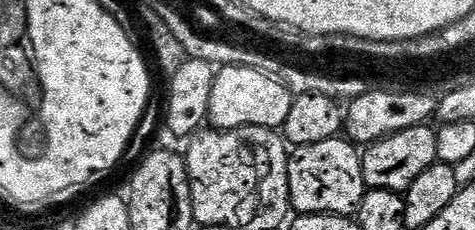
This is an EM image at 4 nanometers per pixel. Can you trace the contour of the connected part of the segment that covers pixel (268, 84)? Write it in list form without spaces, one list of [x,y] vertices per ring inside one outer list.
[[[224,65],[215,74],[213,96],[209,99],[209,121],[217,129],[240,129],[246,125],[256,125],[279,131],[285,119],[289,119],[292,100],[291,90],[276,77],[265,75],[253,67]]]

